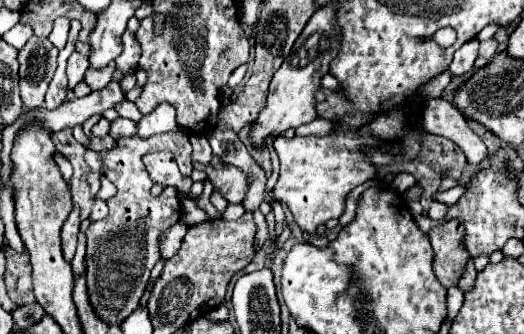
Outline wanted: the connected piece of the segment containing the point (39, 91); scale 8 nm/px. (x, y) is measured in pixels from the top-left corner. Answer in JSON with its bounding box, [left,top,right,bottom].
[18,37,58,109]

